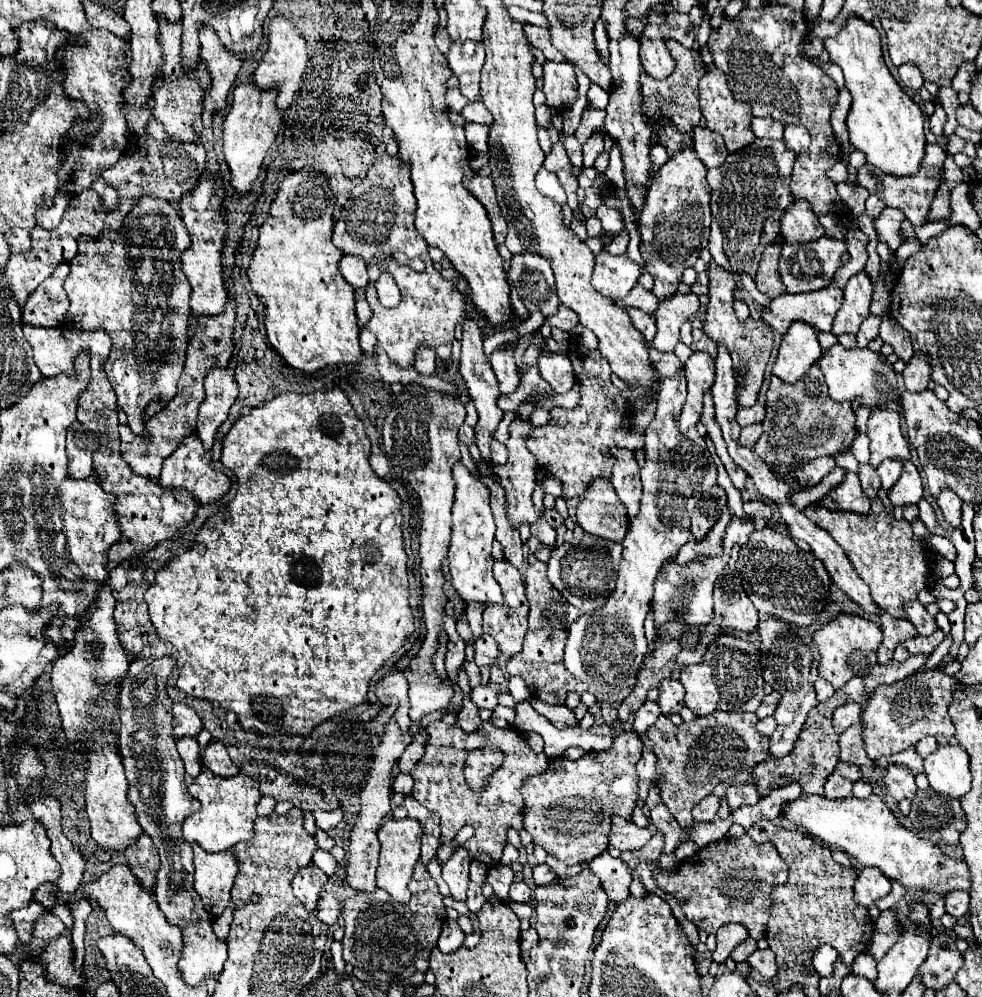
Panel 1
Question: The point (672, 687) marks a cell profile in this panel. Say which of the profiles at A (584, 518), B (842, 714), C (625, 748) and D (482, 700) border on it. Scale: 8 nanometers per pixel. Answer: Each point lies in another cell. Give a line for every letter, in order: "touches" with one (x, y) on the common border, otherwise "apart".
A: apart
B: apart
C: apart
D: apart

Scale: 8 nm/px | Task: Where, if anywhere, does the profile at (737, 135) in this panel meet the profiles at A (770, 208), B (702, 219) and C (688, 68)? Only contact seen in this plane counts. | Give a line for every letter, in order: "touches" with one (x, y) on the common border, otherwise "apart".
A: touches (743, 147)
B: apart
C: touches (698, 93)

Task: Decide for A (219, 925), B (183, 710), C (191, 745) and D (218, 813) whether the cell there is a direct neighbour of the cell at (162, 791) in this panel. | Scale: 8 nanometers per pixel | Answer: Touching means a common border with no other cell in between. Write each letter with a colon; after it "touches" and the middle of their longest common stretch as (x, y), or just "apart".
A: touches (215, 933)
B: touches (171, 722)
C: touches (180, 756)
D: touches (189, 815)

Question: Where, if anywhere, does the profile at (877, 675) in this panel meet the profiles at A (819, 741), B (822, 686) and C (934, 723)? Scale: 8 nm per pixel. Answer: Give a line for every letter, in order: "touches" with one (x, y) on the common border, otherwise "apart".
A: touches (864, 687)
B: apart
C: touches (892, 683)

